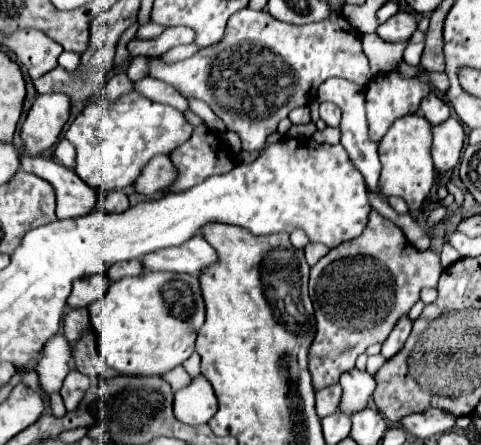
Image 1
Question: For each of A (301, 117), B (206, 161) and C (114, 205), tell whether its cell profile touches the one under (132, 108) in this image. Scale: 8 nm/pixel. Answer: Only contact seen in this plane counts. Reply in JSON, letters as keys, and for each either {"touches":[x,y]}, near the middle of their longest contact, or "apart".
{"A":"apart","B":{"touches":[184,141]},"C":{"touches":[117,189]}}

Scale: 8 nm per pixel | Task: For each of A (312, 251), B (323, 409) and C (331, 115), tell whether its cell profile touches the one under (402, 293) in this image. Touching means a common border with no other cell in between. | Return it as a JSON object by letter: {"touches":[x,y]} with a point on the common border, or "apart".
{"A":{"touches":[320,257]},"B":{"touches":[326,385]},"C":"apart"}

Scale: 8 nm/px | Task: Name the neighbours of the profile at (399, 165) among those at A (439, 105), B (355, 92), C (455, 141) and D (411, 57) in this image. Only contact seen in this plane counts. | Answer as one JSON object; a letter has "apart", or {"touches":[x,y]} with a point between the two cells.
{"A":{"touches":[425,118]},"B":{"touches":[380,167]},"C":{"touches":[431,149]},"D":"apart"}

